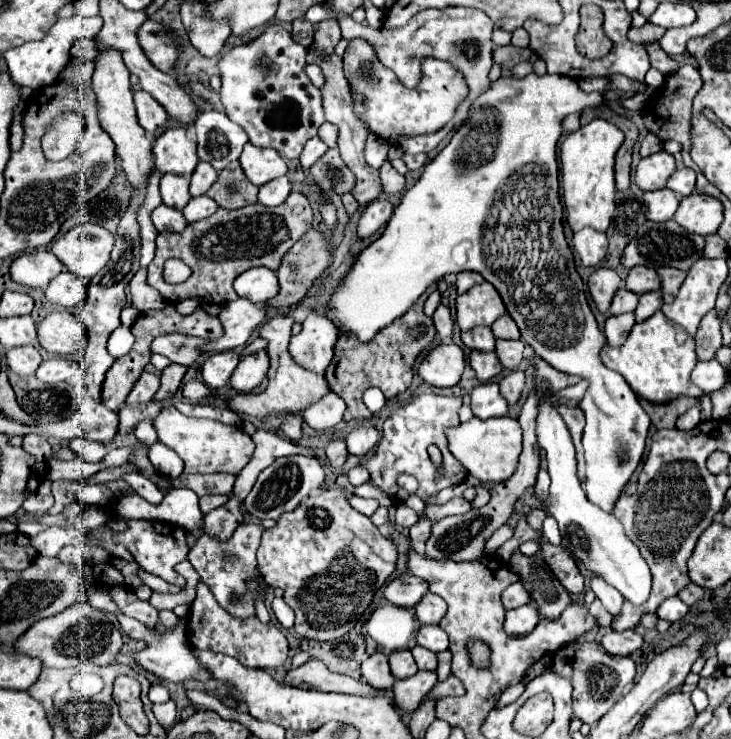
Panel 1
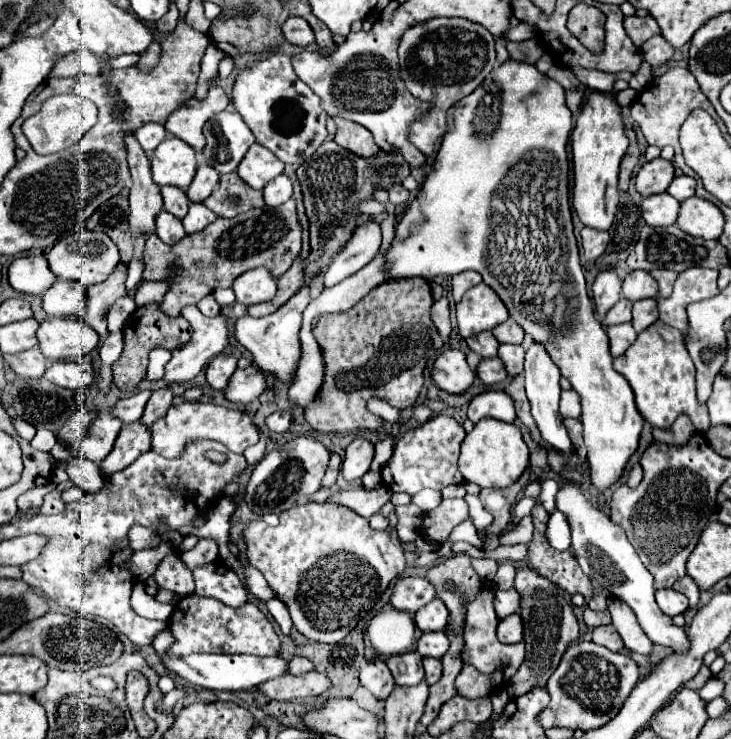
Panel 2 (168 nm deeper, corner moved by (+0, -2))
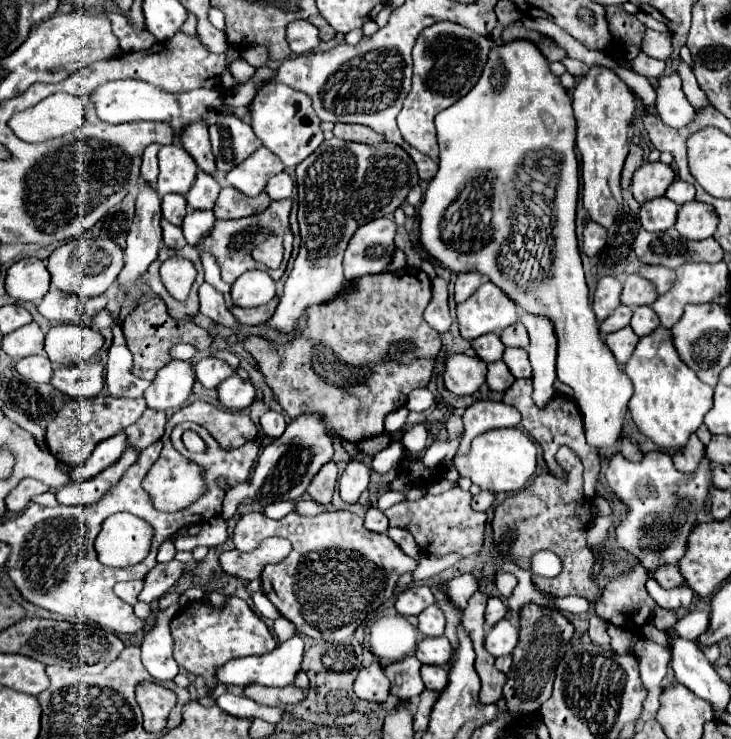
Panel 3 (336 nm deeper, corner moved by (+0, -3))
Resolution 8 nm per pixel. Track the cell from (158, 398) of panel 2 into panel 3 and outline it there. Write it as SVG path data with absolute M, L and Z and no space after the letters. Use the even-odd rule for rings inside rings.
M146 410L144 416L136 424L132 424L132 426L128 426L124 430L126 442L128 442L128 446L132 446L132 450L136 454L140 454L152 442L156 442L156 440L162 438L164 426L166 426L166 412Z

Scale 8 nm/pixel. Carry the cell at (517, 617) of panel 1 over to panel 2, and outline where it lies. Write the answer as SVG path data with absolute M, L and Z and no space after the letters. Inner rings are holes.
M518 613L500 621L498 639L502 643L520 643L522 637L524 637L524 627L522 627L522 621L520 621Z

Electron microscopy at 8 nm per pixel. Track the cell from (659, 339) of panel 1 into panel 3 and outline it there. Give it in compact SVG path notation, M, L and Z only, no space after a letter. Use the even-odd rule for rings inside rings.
M660 326L654 330L654 334L640 338L632 358L624 366L624 372L634 386L628 410L638 430L662 452L684 448L690 434L702 426L706 412L712 408L712 388L702 384L694 370L690 370L676 356L672 334Z

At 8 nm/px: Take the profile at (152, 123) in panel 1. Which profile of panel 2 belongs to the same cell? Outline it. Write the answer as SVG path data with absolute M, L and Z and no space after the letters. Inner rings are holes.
M144 125L136 131L136 139L144 147L144 151L150 155L156 149L156 145L166 139L166 129L164 125Z

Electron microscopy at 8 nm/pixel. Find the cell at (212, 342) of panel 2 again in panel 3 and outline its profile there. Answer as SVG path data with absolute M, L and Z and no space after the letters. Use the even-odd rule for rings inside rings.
M174 360L158 372L148 392L144 392L146 406L150 410L162 410L162 412L180 408L188 400L192 386L194 386L192 364L188 360Z

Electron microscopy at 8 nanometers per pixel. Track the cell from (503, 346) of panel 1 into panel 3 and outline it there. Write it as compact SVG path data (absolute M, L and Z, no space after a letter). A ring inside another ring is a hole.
M506 348L504 358L506 366L514 374L514 378L530 378L532 376L532 366L528 362L528 352L522 348Z

